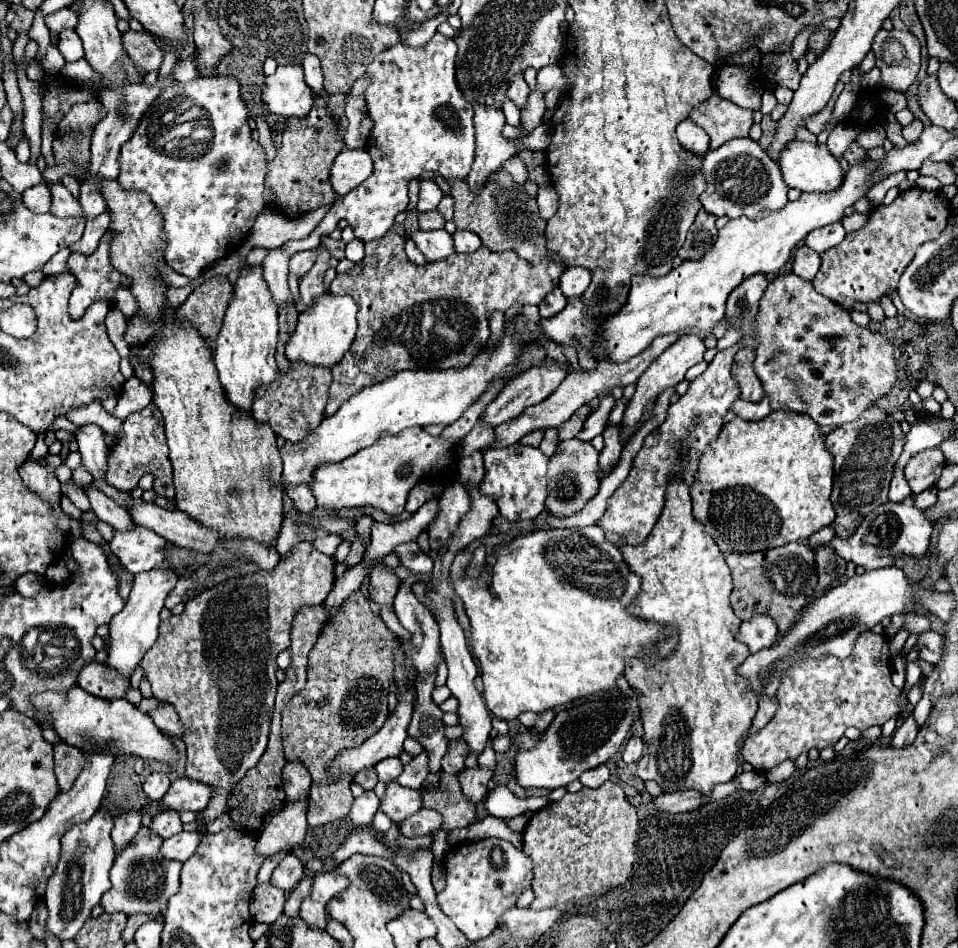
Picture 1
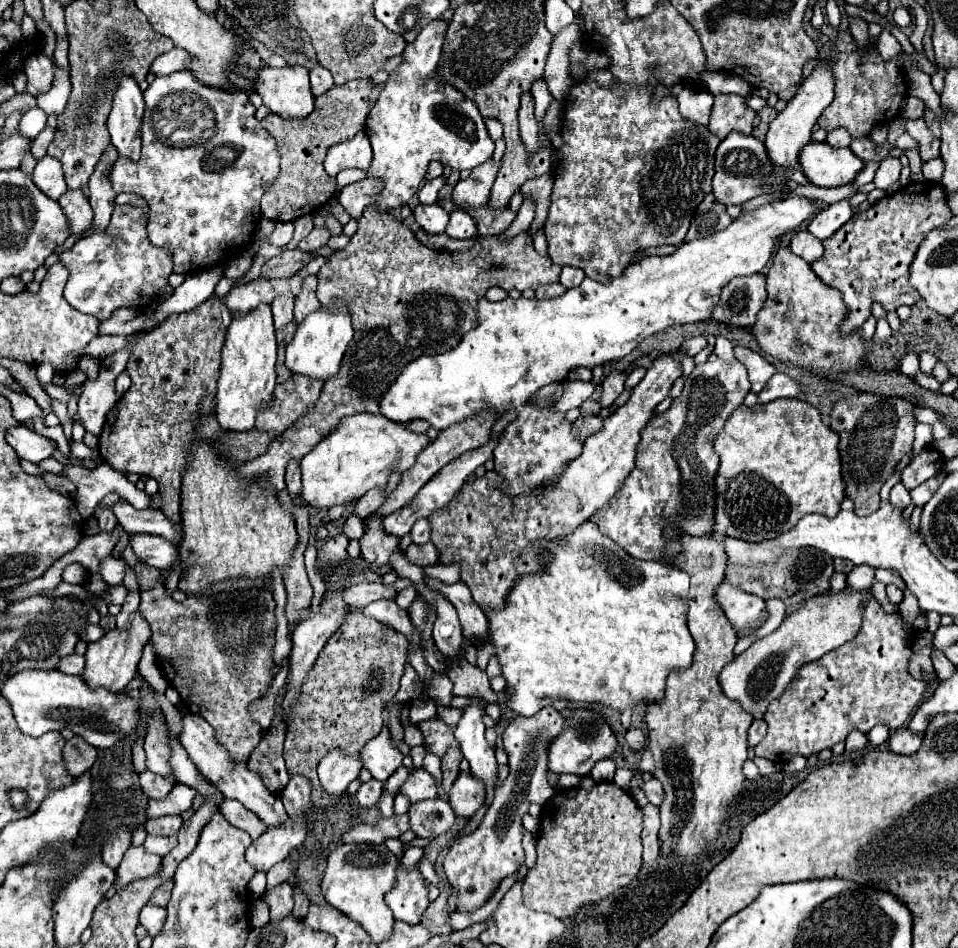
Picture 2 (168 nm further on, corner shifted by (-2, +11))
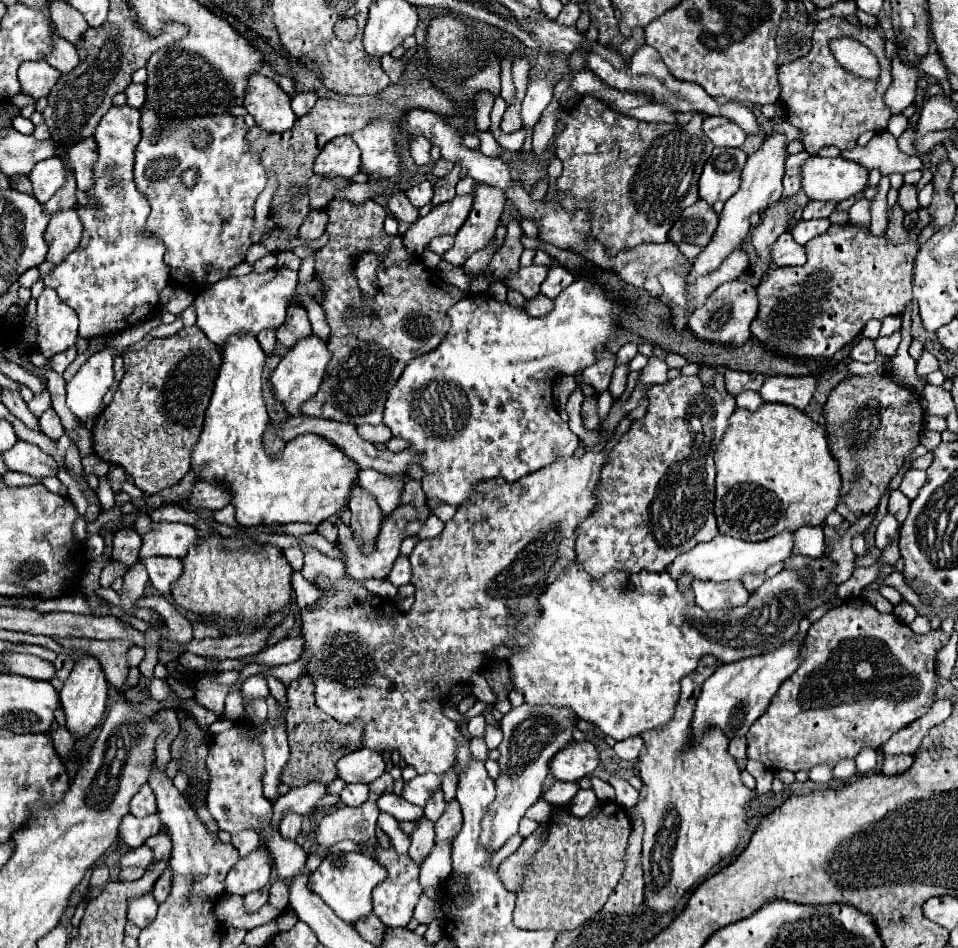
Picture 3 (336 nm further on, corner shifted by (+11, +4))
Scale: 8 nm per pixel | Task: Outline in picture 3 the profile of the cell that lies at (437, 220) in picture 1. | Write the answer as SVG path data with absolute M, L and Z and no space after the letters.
M455 163L454 168L450 173L448 173L448 175L446 175L446 177L442 177L442 179L438 179L438 181L434 183L434 197L432 197L432 205L440 205L440 203L444 203L444 201L452 199L452 195L456 193L456 183L460 181L460 171L460 164Z

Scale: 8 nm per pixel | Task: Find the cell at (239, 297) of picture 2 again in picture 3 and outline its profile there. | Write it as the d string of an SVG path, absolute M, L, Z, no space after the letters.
M270 269L268 273L248 273L244 277L222 279L212 287L202 289L196 295L196 325L206 333L206 337L222 347L226 339L234 333L254 333L258 335L266 327L280 327L286 319L286 309L294 297L298 281L298 271L292 269Z

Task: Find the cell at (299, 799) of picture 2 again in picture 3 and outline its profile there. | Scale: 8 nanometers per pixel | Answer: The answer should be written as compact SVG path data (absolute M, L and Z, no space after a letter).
M290 813L290 815L284 815L278 829L280 829L284 839L296 839L300 833L300 823L302 823L302 817L296 813Z

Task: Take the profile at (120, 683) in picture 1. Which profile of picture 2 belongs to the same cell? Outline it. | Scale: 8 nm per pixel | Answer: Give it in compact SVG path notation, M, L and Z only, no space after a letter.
M71 654L71 656L65 656L63 660L57 662L57 670L65 672L65 674L81 674L81 668L85 668L85 660L83 656L79 654Z

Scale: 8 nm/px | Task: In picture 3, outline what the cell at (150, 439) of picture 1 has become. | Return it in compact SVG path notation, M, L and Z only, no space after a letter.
M196 325L184 327L172 337L152 339L144 347L144 353L146 357L142 357L142 349L138 349L122 355L126 373L118 385L118 391L114 393L112 403L94 419L92 447L102 461L122 467L144 495L152 495L176 485L188 473L192 447L198 443L198 435L204 423L204 411L208 407L214 381L218 377L222 357L220 349L210 343L210 339Z

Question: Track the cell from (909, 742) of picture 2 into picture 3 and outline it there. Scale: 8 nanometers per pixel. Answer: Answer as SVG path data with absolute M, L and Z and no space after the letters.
M888 755L884 759L882 773L886 773L886 775L898 775L898 773L906 771L912 765L912 761L914 761L912 755Z

